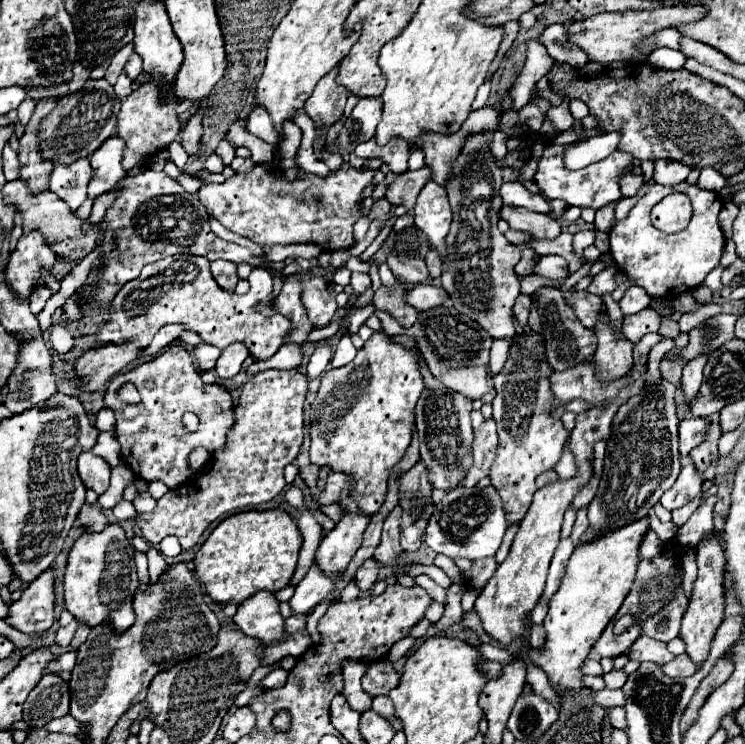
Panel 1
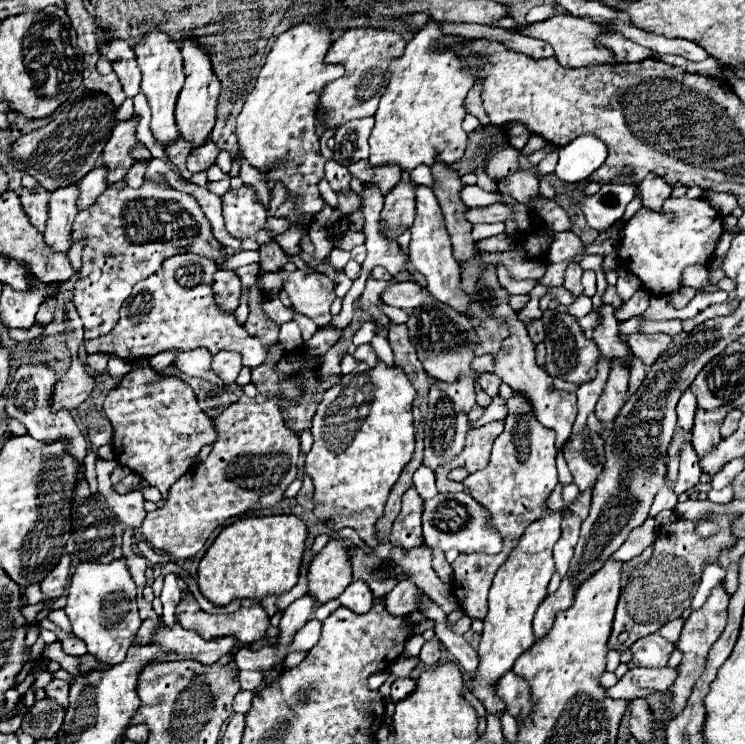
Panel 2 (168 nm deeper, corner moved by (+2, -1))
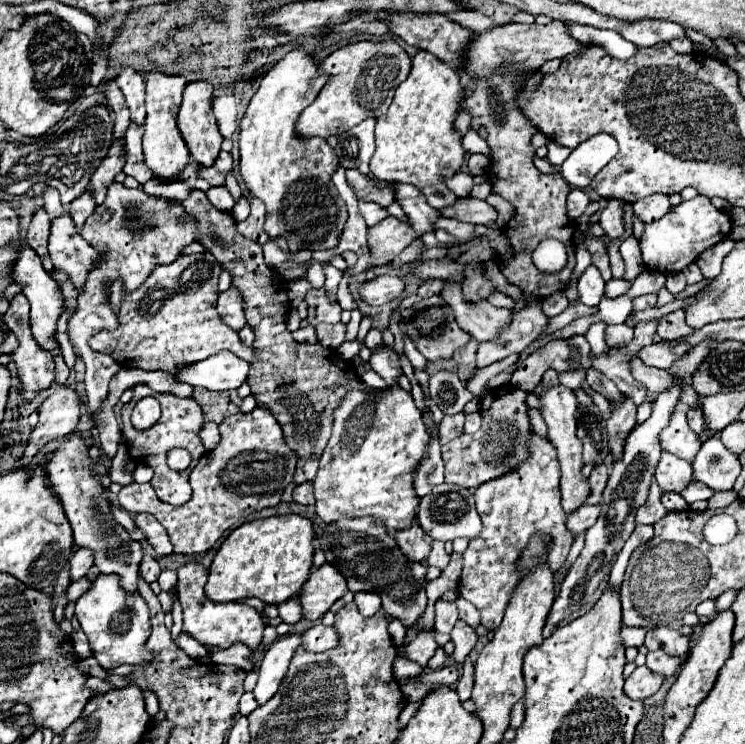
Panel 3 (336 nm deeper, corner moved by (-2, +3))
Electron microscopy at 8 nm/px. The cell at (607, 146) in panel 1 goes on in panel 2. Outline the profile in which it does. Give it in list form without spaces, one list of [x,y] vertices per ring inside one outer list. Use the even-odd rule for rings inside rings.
[[[584,134],[560,148],[560,160],[554,174],[566,184],[582,182],[594,170],[600,168],[606,156],[608,156],[606,144],[598,140],[598,136]]]

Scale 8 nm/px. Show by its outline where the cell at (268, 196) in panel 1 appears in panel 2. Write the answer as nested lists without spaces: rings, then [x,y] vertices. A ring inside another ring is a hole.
[[[250,186],[230,190],[222,196],[226,228],[234,238],[252,238],[258,244],[270,242],[270,232],[264,230],[266,208],[256,202],[256,192]]]

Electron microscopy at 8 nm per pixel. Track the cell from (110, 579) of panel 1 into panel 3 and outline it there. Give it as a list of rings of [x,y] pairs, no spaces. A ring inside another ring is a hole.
[[[98,574],[86,594],[76,600],[74,614],[88,636],[94,658],[102,668],[116,668],[120,664],[144,664],[150,660],[144,642],[150,636],[150,616],[144,598],[138,592],[126,592],[120,586],[120,576]]]

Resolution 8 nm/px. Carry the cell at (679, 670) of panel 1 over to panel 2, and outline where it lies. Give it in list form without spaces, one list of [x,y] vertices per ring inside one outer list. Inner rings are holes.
[[[664,666],[664,668],[632,668],[628,670],[620,682],[612,688],[608,688],[610,698],[622,698],[622,700],[634,700],[634,698],[646,698],[650,692],[666,692],[672,682],[676,680],[678,672]]]

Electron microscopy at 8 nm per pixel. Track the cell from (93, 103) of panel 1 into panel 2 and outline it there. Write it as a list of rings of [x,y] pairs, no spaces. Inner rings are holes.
[[[94,94],[92,98],[78,100],[74,104],[64,106],[64,110],[58,110],[58,114],[52,118],[52,122],[46,124],[44,128],[20,136],[16,142],[12,142],[8,156],[14,162],[16,170],[34,176],[40,186],[46,186],[48,192],[54,192],[54,188],[66,188],[66,184],[78,184],[90,170],[94,170],[98,166],[102,148],[104,148],[106,140],[110,138],[114,124],[116,124],[114,104],[110,102],[110,98],[106,94]]]

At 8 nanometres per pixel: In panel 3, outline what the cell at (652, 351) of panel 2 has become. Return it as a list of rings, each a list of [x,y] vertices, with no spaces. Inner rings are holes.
[[[662,340],[662,342],[652,342],[650,346],[644,346],[640,350],[640,358],[644,360],[644,364],[654,366],[654,368],[670,368],[670,364],[682,356],[682,352],[688,352],[690,344],[682,342],[682,340]]]

